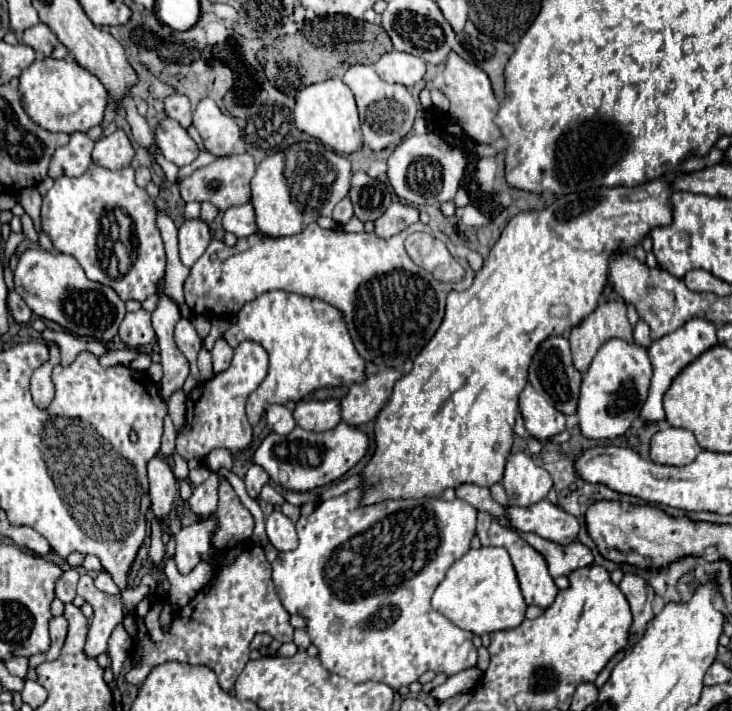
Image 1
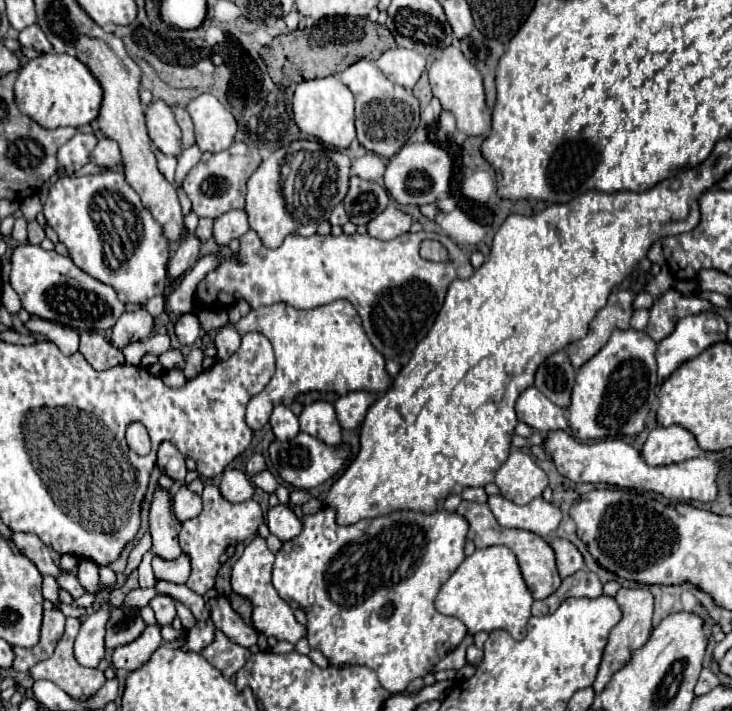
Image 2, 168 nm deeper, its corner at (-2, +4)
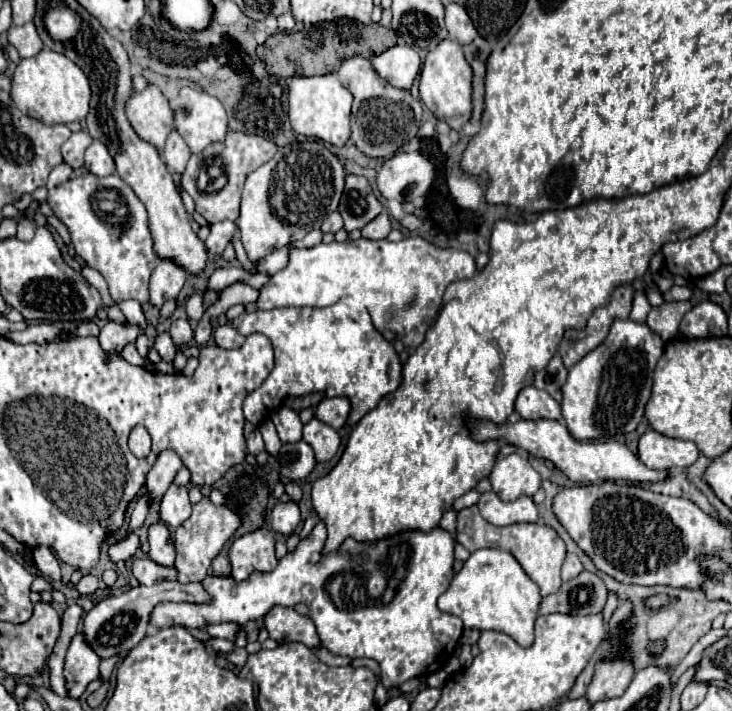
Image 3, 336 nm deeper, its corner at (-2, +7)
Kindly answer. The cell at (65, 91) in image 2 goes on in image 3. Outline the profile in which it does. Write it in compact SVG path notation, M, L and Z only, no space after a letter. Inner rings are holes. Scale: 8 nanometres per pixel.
M43 48L37 56L23 58L17 64L11 80L11 98L17 108L21 108L21 112L25 112L27 116L33 116L43 124L53 126L85 120L89 112L91 88L87 76L81 72L81 68L77 68L75 62L59 52L53 52L51 48Z

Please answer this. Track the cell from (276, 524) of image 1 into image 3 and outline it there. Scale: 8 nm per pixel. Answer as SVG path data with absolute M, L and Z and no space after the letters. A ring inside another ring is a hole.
M277 502L271 511L271 528L283 536L293 534L299 522L301 514L295 502Z

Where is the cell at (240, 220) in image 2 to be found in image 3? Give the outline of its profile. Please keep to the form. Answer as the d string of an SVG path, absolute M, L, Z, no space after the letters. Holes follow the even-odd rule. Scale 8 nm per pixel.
M221 220L221 222L211 224L211 234L205 240L207 250L213 254L223 254L225 246L231 242L235 232L237 232L237 224L231 220Z

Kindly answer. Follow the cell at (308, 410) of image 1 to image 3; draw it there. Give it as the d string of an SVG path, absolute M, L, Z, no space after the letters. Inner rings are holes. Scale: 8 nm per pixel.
M313 416L303 426L303 440L315 450L315 456L319 462L331 460L341 444L337 430L333 430L333 428L329 428L329 424L317 420L317 416Z

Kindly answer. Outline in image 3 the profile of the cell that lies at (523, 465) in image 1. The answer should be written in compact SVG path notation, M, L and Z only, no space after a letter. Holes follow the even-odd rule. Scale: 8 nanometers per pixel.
M509 454L495 462L489 482L501 500L517 500L523 494L533 496L541 486L541 476L527 458Z

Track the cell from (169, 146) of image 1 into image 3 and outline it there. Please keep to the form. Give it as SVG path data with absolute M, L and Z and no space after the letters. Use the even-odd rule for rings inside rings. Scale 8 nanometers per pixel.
M157 86L135 92L127 102L127 118L135 132L155 148L165 148L165 140L173 130L173 110Z

